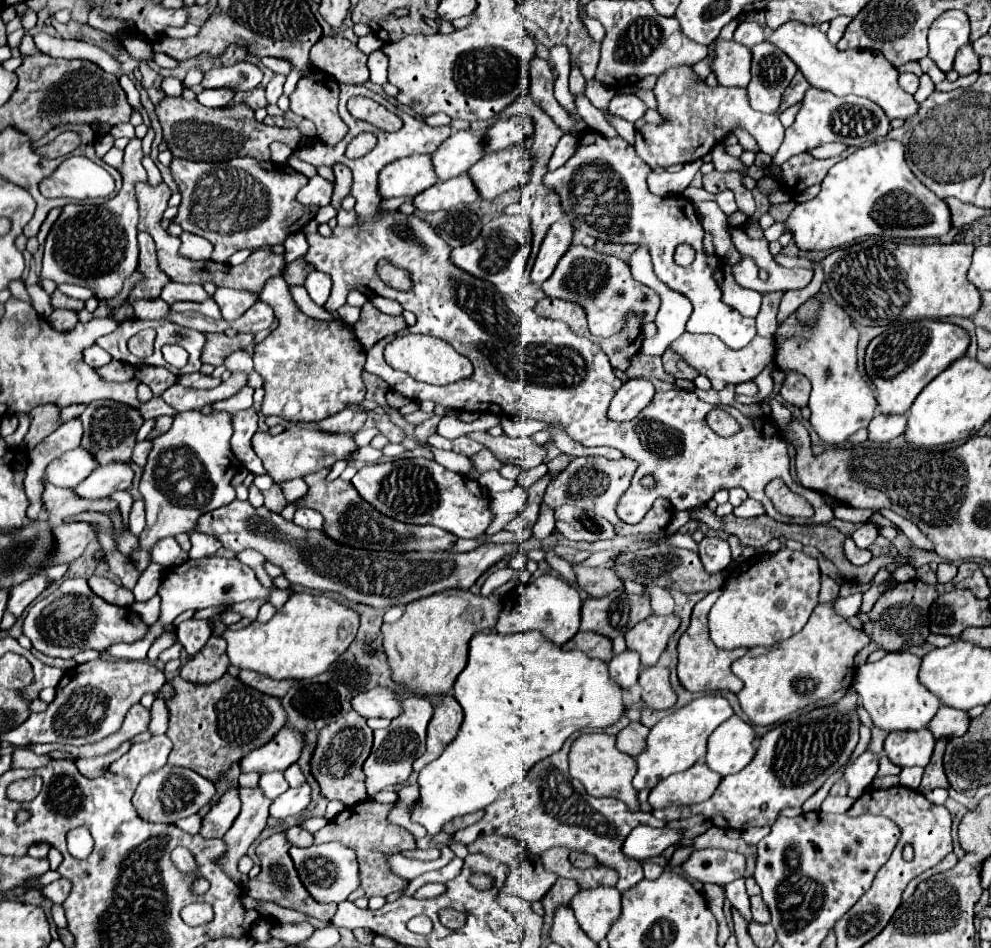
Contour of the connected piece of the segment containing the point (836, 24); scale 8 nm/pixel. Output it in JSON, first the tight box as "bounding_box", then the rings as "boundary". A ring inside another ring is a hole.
{"bounding_box":[828,17,852,45],"boundary":[[[836,17],[832,23],[830,23],[830,29],[828,29],[828,39],[830,39],[830,43],[832,45],[836,45],[840,39],[842,39],[842,35],[844,35],[844,29],[846,29],[846,25],[850,23],[852,19],[850,17]]]}

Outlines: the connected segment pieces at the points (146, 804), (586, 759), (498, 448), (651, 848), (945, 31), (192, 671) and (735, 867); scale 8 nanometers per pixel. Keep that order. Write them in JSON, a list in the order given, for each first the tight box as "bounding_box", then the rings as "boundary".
[{"bounding_box":[132,767,214,823],"boundary":[[[162,767],[156,773],[146,775],[134,797],[132,803],[136,807],[136,813],[150,823],[176,823],[182,817],[194,815],[200,807],[204,807],[214,795],[214,783],[204,779],[202,775],[194,773],[192,769],[182,769],[182,767]]]},{"bounding_box":[570,733,640,809],"boundary":[[[584,733],[580,735],[570,749],[570,775],[586,787],[590,795],[598,797],[616,797],[628,805],[628,809],[640,809],[638,793],[632,789],[632,777],[636,775],[636,761],[616,749],[614,735],[608,733]]]},{"bounding_box":[466,433,546,469],"boundary":[[[466,433],[468,439],[482,443],[486,449],[490,449],[496,459],[504,465],[516,465],[520,469],[532,469],[542,463],[546,451],[542,445],[536,445],[530,437],[512,439],[506,435],[492,437],[488,433]]]},{"bounding_box":[622,825,680,859],"boundary":[[[638,825],[630,831],[630,835],[624,839],[622,853],[632,859],[650,859],[660,855],[666,847],[674,845],[680,841],[680,831],[662,827],[662,829],[652,829],[646,825]]]},{"bounding_box":[928,9,970,73],"boundary":[[[952,9],[942,13],[930,27],[928,57],[936,61],[936,65],[948,73],[952,69],[954,55],[960,47],[970,43],[970,21],[964,11]]]},{"bounding_box":[182,637,228,685],"boundary":[[[210,637],[210,641],[202,647],[202,651],[190,659],[182,667],[182,679],[202,685],[212,683],[228,669],[228,655],[226,655],[226,641],[220,637]]]},{"bounding_box":[682,849,744,885],"boundary":[[[700,849],[692,851],[688,861],[682,863],[682,873],[688,879],[702,883],[726,885],[744,875],[744,855],[724,849]]]}]

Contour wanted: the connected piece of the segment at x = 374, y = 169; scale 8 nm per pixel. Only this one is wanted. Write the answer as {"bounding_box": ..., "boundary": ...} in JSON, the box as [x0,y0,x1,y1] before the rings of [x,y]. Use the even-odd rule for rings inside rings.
{"bounding_box":[290,85,834,525],"boundary":[[[340,85],[340,95],[344,95],[344,123],[350,129],[348,135],[334,147],[318,139],[290,153],[290,157],[306,161],[314,167],[334,167],[336,163],[348,165],[354,175],[350,195],[356,199],[356,211],[360,221],[364,223],[360,227],[336,226],[332,231],[332,237],[322,237],[320,233],[308,235],[310,249],[304,255],[308,263],[312,263],[318,271],[328,273],[332,279],[332,291],[326,301],[328,311],[338,311],[346,303],[346,295],[356,285],[374,287],[376,295],[396,299],[404,309],[410,309],[418,317],[416,325],[407,327],[404,335],[424,333],[438,337],[450,343],[460,355],[468,357],[474,365],[472,377],[450,385],[428,385],[412,379],[408,373],[396,373],[392,367],[386,367],[384,347],[397,336],[402,336],[402,333],[398,332],[380,339],[374,345],[374,353],[366,353],[366,371],[382,377],[390,385],[390,389],[402,393],[404,397],[416,403],[434,401],[456,411],[530,417],[562,427],[566,435],[570,435],[574,441],[586,447],[606,445],[620,449],[624,457],[634,459],[638,463],[630,489],[624,491],[616,505],[616,515],[626,523],[638,523],[658,497],[668,499],[674,509],[690,509],[710,501],[718,489],[732,487],[742,487],[752,499],[764,505],[768,517],[780,523],[816,525],[834,519],[832,507],[828,507],[816,491],[794,483],[790,475],[790,457],[786,451],[786,441],[776,433],[776,427],[768,419],[766,425],[756,421],[752,423],[738,409],[722,405],[722,409],[728,411],[740,423],[740,431],[734,437],[720,437],[706,425],[706,413],[712,411],[714,405],[704,403],[696,397],[696,393],[684,389],[656,393],[652,405],[648,405],[640,413],[640,417],[631,421],[608,419],[606,409],[616,391],[620,389],[622,381],[614,373],[608,373],[610,361],[600,349],[600,345],[588,341],[586,337],[574,335],[562,321],[548,321],[536,315],[534,309],[518,307],[518,303],[504,299],[492,283],[476,279],[456,269],[450,263],[450,247],[434,233],[434,229],[426,221],[418,219],[416,215],[402,215],[396,211],[388,217],[378,217],[378,171],[384,165],[408,155],[434,153],[438,145],[450,135],[450,127],[430,127],[424,121],[396,109],[392,103],[372,93],[364,85]],[[356,95],[380,101],[388,111],[396,113],[404,121],[402,129],[396,133],[386,133],[352,117],[346,109],[346,103]],[[364,131],[372,133],[378,139],[376,147],[360,159],[346,159],[344,149],[348,141],[352,141],[356,135]],[[380,259],[390,261],[398,269],[406,269],[410,273],[412,289],[398,291],[388,287],[376,273],[376,265]],[[646,473],[652,473],[658,479],[660,487],[642,489],[640,477]],[[776,477],[780,477],[790,491],[802,495],[814,507],[812,519],[784,517],[772,507],[772,503],[764,495],[764,487],[768,481]]]}

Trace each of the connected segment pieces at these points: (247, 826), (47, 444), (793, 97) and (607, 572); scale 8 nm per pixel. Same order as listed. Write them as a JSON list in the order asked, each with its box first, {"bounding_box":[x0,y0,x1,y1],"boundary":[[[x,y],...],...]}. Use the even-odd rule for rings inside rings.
[{"bounding_box":[216,787,272,887],"boundary":[[[240,787],[240,799],[242,799],[242,811],[236,817],[234,825],[224,835],[224,843],[228,843],[228,849],[222,857],[216,859],[216,865],[226,869],[226,874],[232,881],[246,887],[248,877],[238,871],[238,862],[246,854],[250,843],[266,827],[268,807],[272,801],[262,795],[260,787],[256,787],[256,789],[242,789]]]},{"bounding_box":[24,419,82,519],"boundary":[[[72,419],[64,425],[60,425],[48,439],[44,439],[30,455],[28,455],[28,469],[24,479],[24,491],[28,497],[28,511],[26,515],[30,519],[40,517],[42,509],[42,477],[44,469],[50,461],[54,461],[58,455],[66,453],[68,449],[74,449],[80,445],[82,439],[82,423],[78,419]]]},{"bounding_box":[780,71,808,111],"boundary":[[[798,71],[796,75],[794,75],[794,79],[792,79],[792,83],[788,85],[788,89],[784,91],[784,95],[782,95],[782,107],[780,107],[780,111],[784,111],[784,109],[788,109],[790,105],[794,105],[794,103],[798,103],[802,97],[804,97],[804,93],[808,91],[808,81],[804,79],[804,75]]]},{"bounding_box":[574,567,624,599],"boundary":[[[574,567],[578,577],[578,585],[588,593],[592,599],[606,597],[608,593],[624,593],[624,583],[614,575],[612,569],[602,567]]]}]

